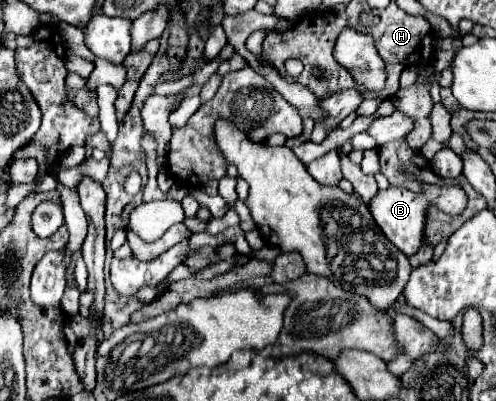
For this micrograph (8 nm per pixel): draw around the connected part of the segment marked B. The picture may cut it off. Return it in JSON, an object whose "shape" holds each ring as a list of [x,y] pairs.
{"shape":[[[390,186],[388,190],[378,192],[378,196],[374,196],[374,202],[370,202],[370,212],[372,212],[376,224],[382,228],[386,238],[398,250],[402,250],[408,258],[414,256],[422,246],[428,208],[430,208],[430,202],[424,198],[424,194],[414,194],[412,190],[394,188],[394,186]]]}

